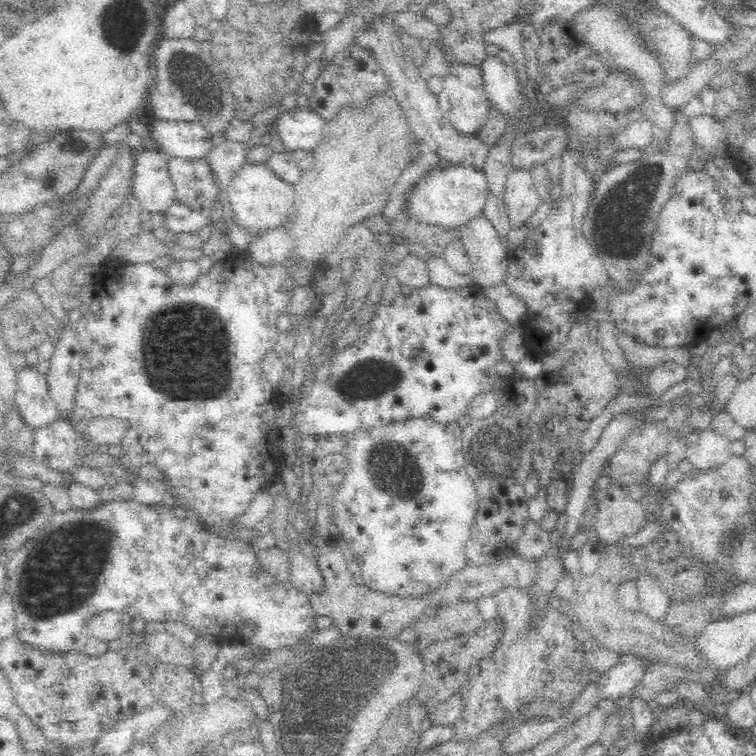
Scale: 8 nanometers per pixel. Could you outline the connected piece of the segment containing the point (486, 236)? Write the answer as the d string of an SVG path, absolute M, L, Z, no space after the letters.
M483 213L466 220L455 229L455 235L463 244L468 258L472 261L473 269L470 272L473 284L479 285L482 290L492 288L504 282L507 278L508 265L511 263L510 245L503 241L503 237L496 230L492 221Z

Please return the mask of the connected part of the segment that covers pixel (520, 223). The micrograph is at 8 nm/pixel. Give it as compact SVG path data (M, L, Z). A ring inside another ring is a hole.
M512 169L506 180L502 201L513 234L527 227L541 198L528 170Z

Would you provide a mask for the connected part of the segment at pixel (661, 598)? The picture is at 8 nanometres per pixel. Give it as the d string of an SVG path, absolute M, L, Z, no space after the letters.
M642 577L636 585L641 601L638 612L646 615L650 621L666 622L671 603L668 597L662 593L662 589L658 587L658 583L652 581L650 577Z

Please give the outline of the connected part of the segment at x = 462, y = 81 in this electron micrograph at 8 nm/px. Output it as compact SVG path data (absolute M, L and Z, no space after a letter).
M451 62L442 71L443 87L437 94L440 110L454 131L464 137L474 137L475 134L486 124L491 104L486 98L483 86L484 77L481 65Z

